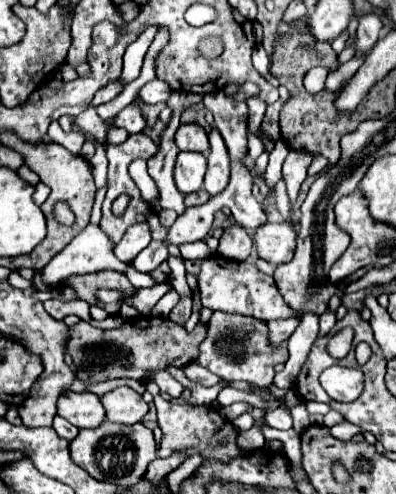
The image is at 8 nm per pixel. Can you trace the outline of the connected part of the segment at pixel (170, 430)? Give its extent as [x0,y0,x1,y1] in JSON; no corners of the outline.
[147,382,241,460]

